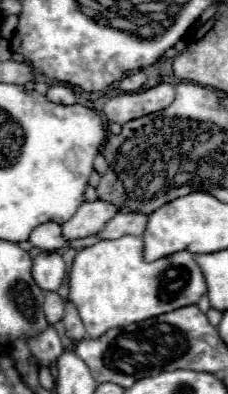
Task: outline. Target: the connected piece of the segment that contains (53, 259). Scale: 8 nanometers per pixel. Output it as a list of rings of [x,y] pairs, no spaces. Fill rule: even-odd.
[[[41,253],[33,259],[31,275],[43,291],[57,291],[65,277],[65,263],[59,253]]]

